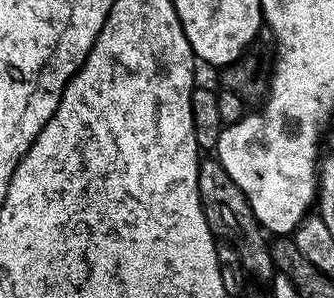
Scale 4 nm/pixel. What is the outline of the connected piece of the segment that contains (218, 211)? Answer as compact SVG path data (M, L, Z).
M206 158L199 163L198 193L210 231L217 239L231 245L247 275L251 277L253 275L266 282L271 281L276 274L276 269L271 260L269 241L265 240L267 239L265 231L255 218L244 190L240 190L240 186L232 182L228 170L224 170L224 166L217 158Z

